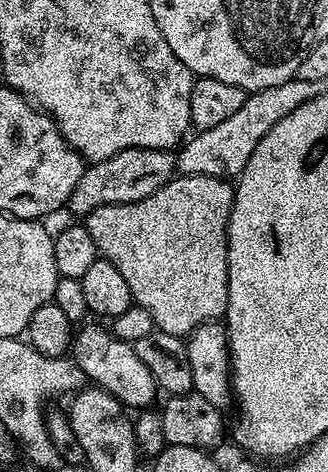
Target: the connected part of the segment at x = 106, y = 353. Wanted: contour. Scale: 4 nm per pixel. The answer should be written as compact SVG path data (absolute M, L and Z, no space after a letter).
M83 324L83 329L79 328L72 338L72 360L83 378L111 393L127 410L142 411L153 406L150 404L153 403L154 396L159 396L160 390L156 379L152 379L152 371L148 371L140 355L136 355L133 344L120 339L107 326L105 329L102 326L105 324L94 324L98 325Z

